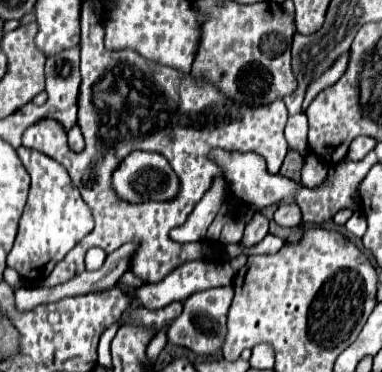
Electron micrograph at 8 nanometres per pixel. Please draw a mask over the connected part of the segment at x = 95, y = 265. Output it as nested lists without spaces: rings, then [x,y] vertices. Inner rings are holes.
[[[98,247],[90,249],[90,251],[86,253],[86,271],[96,271],[96,269],[100,269],[100,267],[104,265],[104,259],[106,259],[106,253],[104,253],[102,249],[98,249]]]

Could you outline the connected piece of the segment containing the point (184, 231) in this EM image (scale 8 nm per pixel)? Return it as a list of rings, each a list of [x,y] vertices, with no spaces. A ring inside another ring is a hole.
[[[216,179],[212,189],[204,195],[204,199],[196,205],[192,215],[182,227],[176,227],[170,233],[170,239],[176,243],[192,243],[192,241],[204,241],[206,229],[214,221],[216,213],[220,211],[222,203],[228,197],[228,183],[224,179]]]

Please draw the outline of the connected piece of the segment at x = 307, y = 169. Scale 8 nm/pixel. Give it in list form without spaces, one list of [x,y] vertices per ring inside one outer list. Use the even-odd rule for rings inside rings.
[[[310,152],[304,160],[301,170],[301,182],[309,188],[318,187],[326,178],[328,168],[320,158]]]

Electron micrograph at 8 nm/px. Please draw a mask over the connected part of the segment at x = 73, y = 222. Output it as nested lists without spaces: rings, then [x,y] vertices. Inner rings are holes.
[[[26,147],[18,149],[18,157],[22,159],[26,171],[32,177],[32,187],[30,187],[28,203],[24,207],[24,213],[18,225],[18,235],[16,235],[12,251],[8,253],[6,265],[16,269],[26,283],[40,283],[44,281],[44,277],[48,277],[52,267],[60,259],[64,259],[64,255],[84,235],[92,231],[94,221],[92,221],[90,209],[86,207],[72,179],[68,177],[68,171],[60,163]]]

